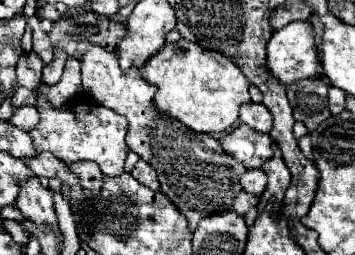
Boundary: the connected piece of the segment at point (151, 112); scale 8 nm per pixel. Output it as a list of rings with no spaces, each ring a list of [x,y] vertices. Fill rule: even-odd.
[[[91,45],[91,51],[87,51],[81,61],[81,79],[83,89],[93,95],[97,103],[127,119],[127,147],[155,167],[161,181],[161,191],[187,217],[193,231],[203,217],[213,215],[215,211],[225,211],[233,205],[235,195],[241,191],[239,179],[245,173],[245,167],[235,157],[227,155],[219,147],[219,141],[211,135],[195,133],[169,115],[163,115],[153,101],[155,87],[143,81],[139,69],[123,71],[115,59],[115,53]],[[205,165],[215,165],[217,169],[203,169]]]

